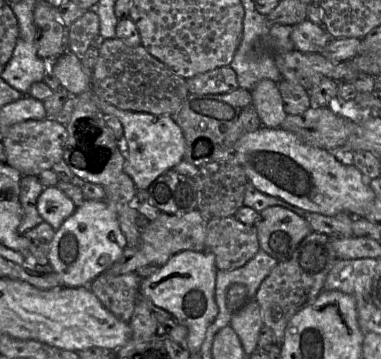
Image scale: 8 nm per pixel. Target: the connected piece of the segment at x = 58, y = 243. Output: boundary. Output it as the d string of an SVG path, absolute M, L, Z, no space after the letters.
M85 200L77 207L73 215L67 218L56 230L49 253L49 264L58 274L64 287L75 288L89 286L118 261L127 247L126 237L121 230L117 215L107 200Z

